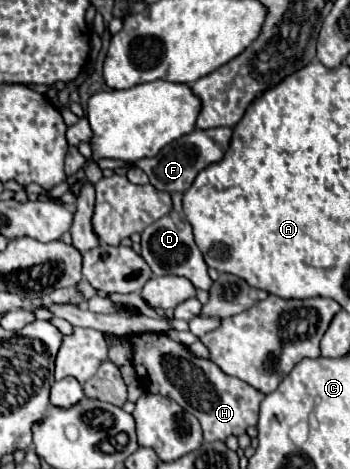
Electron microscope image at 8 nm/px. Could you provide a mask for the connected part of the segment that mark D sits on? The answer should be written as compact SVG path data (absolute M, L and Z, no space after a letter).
M175 211L167 213L165 217L157 219L155 223L147 225L141 233L141 257L149 263L155 275L179 275L185 277L193 283L197 289L209 289L211 287L211 277L207 275L207 265L203 261L203 255L199 247L195 245L191 225L181 219Z

